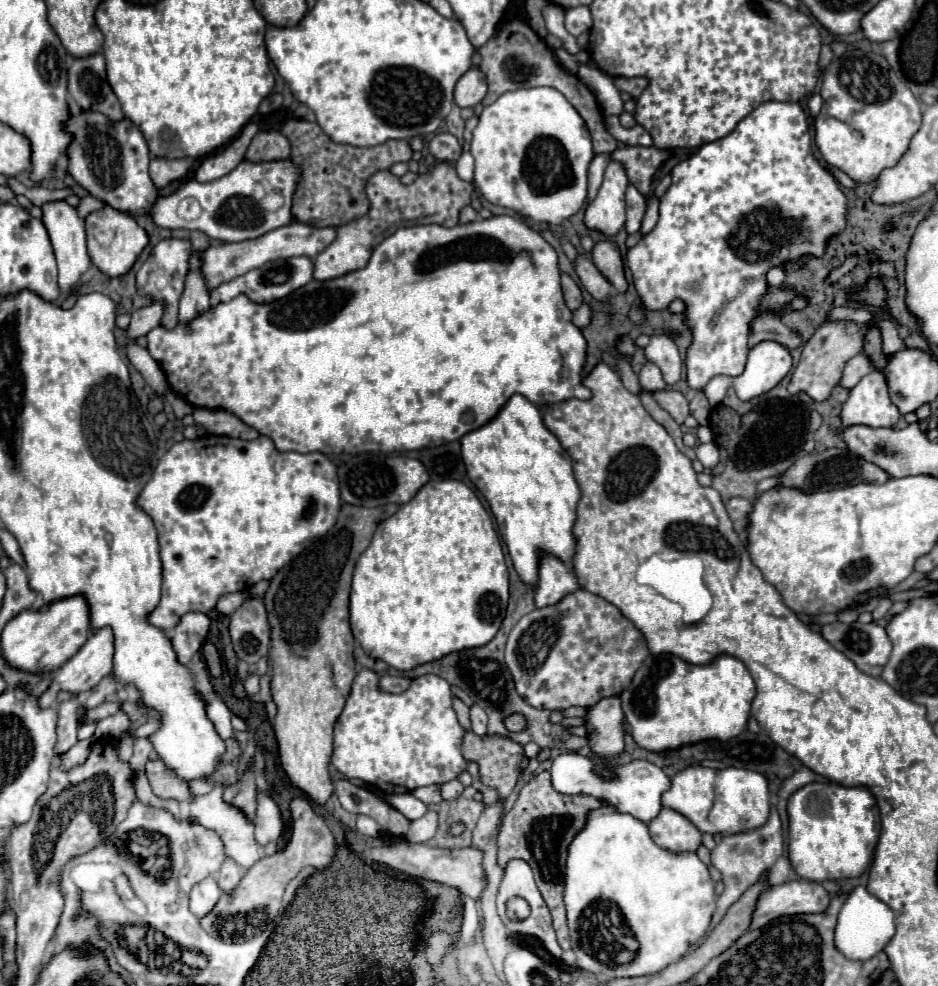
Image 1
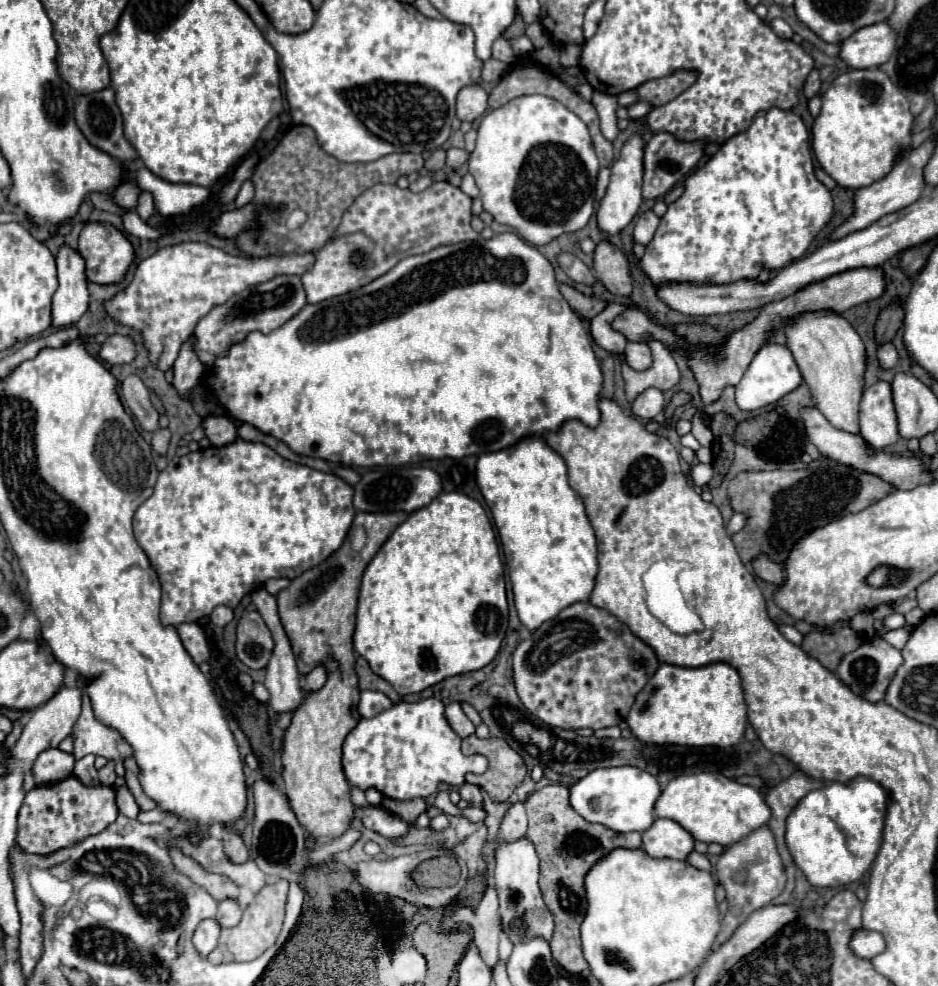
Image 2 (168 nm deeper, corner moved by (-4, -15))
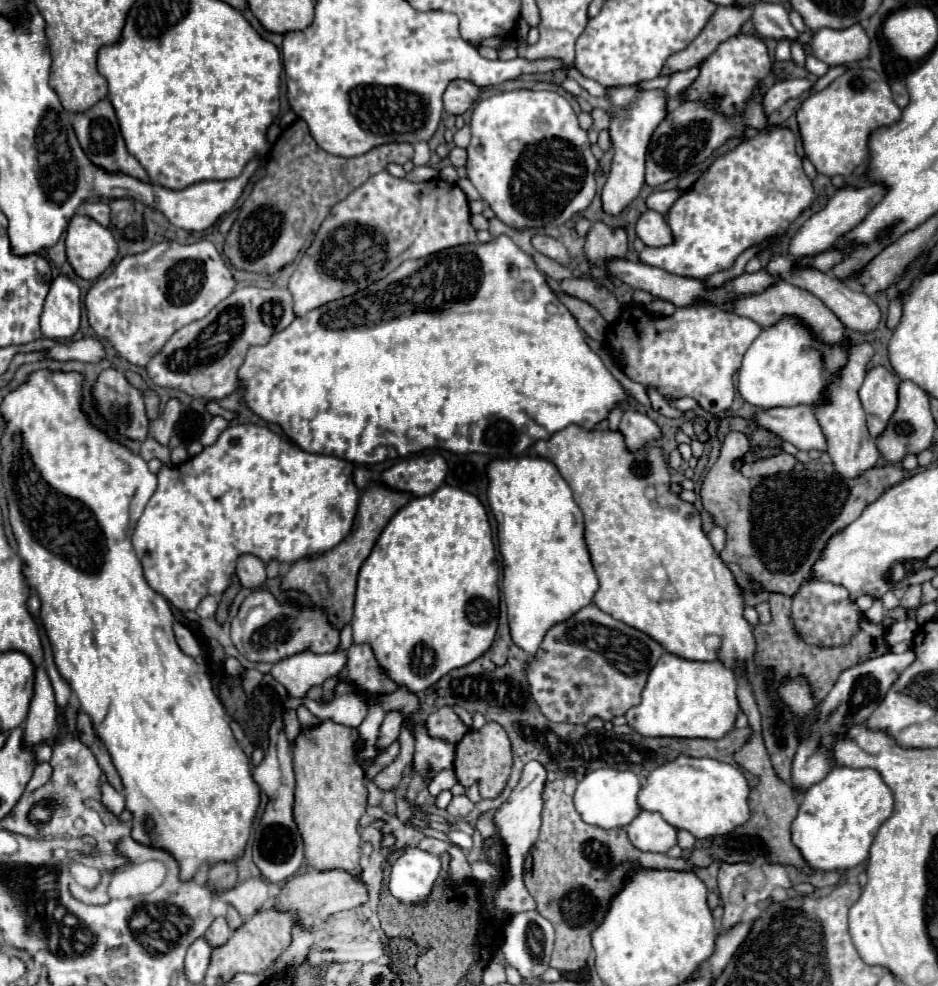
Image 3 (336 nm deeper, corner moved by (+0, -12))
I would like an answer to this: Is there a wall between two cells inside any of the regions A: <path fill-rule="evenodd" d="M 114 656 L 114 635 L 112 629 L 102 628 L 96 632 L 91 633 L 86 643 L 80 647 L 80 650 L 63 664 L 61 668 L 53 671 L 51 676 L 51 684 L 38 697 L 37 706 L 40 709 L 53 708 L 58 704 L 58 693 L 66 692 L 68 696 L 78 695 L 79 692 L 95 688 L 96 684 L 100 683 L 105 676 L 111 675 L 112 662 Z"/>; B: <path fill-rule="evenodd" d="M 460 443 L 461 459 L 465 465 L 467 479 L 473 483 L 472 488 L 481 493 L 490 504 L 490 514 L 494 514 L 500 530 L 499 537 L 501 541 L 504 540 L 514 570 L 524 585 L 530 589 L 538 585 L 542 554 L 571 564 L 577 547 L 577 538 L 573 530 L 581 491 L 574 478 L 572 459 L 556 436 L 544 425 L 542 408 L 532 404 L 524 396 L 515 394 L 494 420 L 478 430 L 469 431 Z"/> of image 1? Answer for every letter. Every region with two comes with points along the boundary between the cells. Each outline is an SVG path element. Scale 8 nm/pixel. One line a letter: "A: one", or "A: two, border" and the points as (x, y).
A: one
B: one

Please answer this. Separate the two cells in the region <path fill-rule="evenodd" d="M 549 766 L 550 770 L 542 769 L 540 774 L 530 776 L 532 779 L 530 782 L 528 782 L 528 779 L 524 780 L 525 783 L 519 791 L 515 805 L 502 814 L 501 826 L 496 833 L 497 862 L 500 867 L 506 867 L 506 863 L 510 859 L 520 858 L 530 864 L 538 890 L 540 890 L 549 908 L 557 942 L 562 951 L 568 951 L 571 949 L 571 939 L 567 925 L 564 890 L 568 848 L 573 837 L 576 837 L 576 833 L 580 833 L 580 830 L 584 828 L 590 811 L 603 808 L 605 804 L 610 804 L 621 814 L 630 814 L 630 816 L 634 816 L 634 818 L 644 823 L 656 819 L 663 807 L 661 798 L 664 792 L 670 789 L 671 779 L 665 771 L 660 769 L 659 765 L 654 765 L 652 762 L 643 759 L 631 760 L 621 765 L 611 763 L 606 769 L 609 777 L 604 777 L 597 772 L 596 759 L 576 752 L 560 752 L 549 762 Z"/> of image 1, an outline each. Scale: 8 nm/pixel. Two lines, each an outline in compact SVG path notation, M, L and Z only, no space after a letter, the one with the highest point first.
M560 752L549 762L551 782L554 789L569 796L590 795L605 804L614 806L621 814L630 814L644 823L656 819L662 806L661 798L670 789L671 779L659 765L654 765L647 760L631 760L626 764L611 763L606 771L609 777L604 777L597 772L596 759L577 754L576 752Z
M542 769L540 774L524 780L515 805L504 811L501 826L496 833L497 862L506 867L510 859L520 858L530 864L533 878L549 908L556 939L562 951L571 949L571 939L567 925L567 911L564 902L565 868L569 844L576 833L584 828L591 810L603 808L605 803L590 795L569 796L554 789L551 782L551 771Z

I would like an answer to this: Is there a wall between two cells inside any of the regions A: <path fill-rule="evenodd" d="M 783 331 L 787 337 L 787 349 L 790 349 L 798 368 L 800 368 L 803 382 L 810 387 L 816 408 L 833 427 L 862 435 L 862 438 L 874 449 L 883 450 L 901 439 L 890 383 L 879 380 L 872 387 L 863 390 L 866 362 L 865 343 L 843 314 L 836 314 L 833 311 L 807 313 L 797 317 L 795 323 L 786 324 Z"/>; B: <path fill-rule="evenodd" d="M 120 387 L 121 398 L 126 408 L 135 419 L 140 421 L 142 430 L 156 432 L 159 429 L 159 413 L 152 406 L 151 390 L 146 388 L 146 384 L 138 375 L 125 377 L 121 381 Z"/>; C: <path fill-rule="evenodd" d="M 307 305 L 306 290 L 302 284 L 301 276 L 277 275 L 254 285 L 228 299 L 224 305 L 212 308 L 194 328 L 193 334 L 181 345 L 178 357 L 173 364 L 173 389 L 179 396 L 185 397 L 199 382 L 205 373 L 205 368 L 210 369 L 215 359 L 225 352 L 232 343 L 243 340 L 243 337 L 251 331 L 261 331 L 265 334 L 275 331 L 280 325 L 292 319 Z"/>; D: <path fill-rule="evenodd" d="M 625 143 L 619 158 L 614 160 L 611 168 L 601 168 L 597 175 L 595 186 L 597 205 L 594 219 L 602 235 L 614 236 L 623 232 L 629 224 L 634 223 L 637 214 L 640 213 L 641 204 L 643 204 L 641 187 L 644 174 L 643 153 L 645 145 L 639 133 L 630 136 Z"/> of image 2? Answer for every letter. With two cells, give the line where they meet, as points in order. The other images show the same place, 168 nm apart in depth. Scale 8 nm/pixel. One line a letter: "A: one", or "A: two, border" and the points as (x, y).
A: two, border (863, 390), (858, 404), (859, 433)
B: one
C: two, border (193, 333), (195, 337), (193, 349), (205, 367)
D: two, border (611, 168), (607, 186), (598, 203)

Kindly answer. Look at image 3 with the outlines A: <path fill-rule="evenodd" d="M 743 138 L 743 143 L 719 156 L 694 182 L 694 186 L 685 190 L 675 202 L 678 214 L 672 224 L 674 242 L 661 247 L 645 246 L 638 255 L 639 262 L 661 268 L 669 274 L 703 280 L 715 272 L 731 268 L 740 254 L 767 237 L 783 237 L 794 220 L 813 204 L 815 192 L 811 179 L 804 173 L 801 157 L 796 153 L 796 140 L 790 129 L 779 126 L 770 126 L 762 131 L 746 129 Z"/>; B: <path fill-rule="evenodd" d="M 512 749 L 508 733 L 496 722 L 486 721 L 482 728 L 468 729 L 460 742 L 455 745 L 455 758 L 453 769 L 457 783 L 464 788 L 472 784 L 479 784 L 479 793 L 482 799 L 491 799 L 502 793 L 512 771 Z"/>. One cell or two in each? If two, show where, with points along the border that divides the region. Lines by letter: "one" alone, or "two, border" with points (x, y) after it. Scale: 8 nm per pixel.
A: one
B: one

